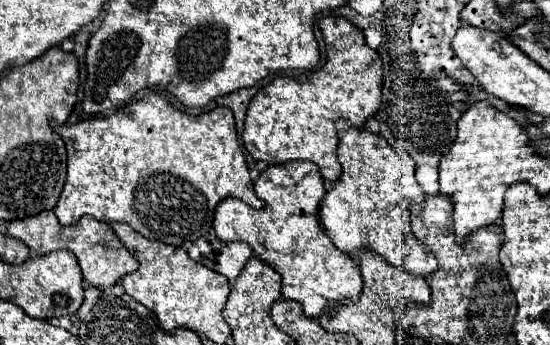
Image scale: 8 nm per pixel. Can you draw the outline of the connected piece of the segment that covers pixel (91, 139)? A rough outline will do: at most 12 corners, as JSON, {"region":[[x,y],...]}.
{"region":[[150,92],[58,126],[60,224],[188,248],[260,210],[234,114]]}

